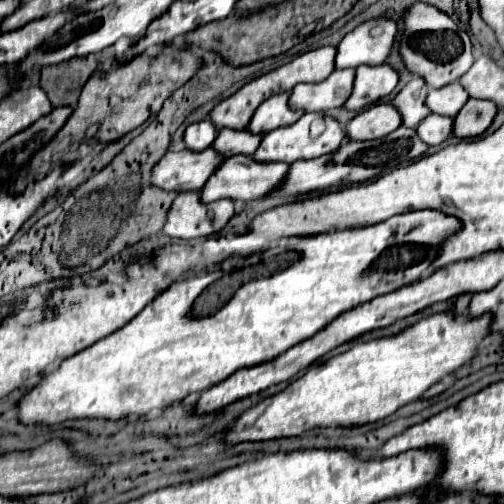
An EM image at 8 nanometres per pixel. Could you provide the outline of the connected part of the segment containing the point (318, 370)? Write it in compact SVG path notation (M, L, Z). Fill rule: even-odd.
M454 311L432 313L404 331L372 341L360 341L346 353L312 365L300 379L284 391L260 401L244 411L230 427L226 441L260 441L274 437L302 435L314 427L374 423L392 415L398 407L422 397L444 375L470 363L482 343L492 333L492 313L478 317L456 315Z

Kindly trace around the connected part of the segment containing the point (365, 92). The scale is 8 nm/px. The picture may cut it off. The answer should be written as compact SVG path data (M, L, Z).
M382 63L376 67L368 67L368 65L360 65L356 69L356 79L354 79L354 89L352 95L346 99L344 107L350 111L358 111L374 101L378 101L380 97L386 97L392 93L392 89L398 83L398 73Z

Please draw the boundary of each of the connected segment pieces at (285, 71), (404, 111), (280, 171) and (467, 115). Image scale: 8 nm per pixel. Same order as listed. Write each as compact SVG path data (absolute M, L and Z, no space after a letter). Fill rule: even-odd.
M318 47L314 51L308 51L300 57L296 57L294 61L262 75L262 77L256 77L252 79L250 83L246 83L242 89L238 89L234 95L230 95L228 99L220 101L212 111L210 111L210 121L222 129L222 127L228 127L228 129L246 129L248 127L248 121L252 119L254 111L266 101L270 99L272 95L276 93L288 93L294 89L294 85L298 83L320 83L324 81L332 71L334 71L334 55L336 55L336 47Z
M412 77L404 85L404 89L394 97L392 105L400 111L402 125L416 127L418 121L430 113L430 109L426 109L424 105L424 97L426 97L426 85L422 77Z
M232 155L226 157L218 169L210 175L210 179L206 181L204 189L200 189L200 199L204 203L212 203L218 199L230 199L230 201L254 201L264 197L264 193L268 193L268 189L272 189L272 185L280 185L280 177L284 177L284 173L288 171L288 165L284 163L256 163L250 155Z
M470 99L464 103L460 113L454 119L454 131L456 137L476 137L486 131L486 127L492 123L496 115L496 105L492 101L482 99Z

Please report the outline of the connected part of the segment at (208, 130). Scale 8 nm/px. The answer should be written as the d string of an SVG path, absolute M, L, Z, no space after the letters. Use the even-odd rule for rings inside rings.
M208 119L188 125L186 131L184 131L186 149L190 149L190 151L204 151L206 147L212 145L216 133L218 133L218 129Z

